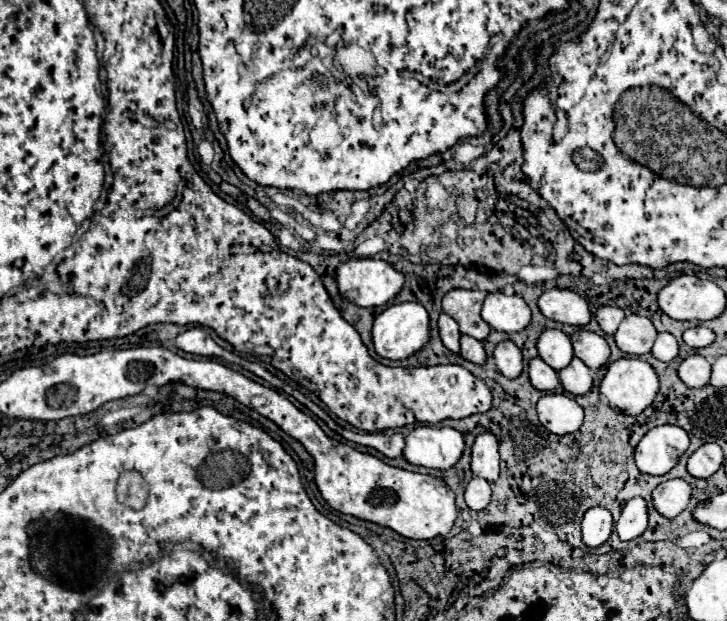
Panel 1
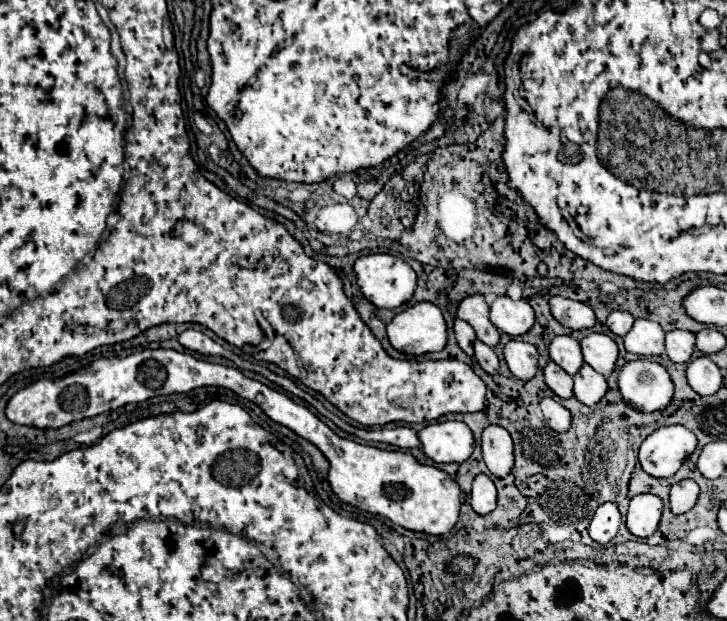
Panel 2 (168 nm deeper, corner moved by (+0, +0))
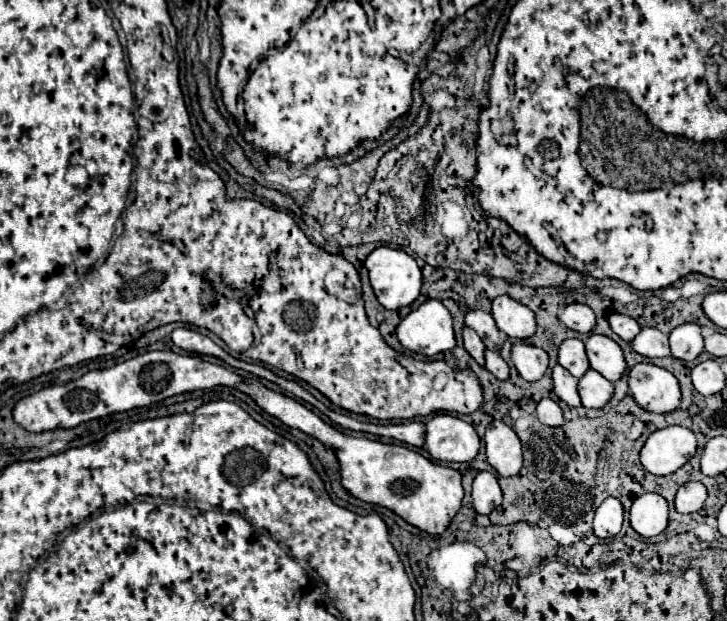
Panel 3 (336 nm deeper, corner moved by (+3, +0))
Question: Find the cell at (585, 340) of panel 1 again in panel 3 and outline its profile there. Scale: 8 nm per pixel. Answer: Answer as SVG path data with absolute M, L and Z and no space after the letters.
M591 334L585 342L585 350L587 350L591 368L597 370L601 376L605 376L611 382L619 380L621 374L627 370L627 364L625 364L619 344L607 336Z

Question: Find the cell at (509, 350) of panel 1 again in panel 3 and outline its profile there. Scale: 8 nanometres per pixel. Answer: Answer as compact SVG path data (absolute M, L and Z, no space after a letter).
M515 342L511 348L511 360L523 380L535 382L547 370L547 352L543 348L531 346L527 342Z

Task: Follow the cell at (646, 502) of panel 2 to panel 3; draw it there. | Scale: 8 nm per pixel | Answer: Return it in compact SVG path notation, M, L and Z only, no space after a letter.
M645 494L633 500L629 510L629 522L633 530L645 538L657 536L667 528L667 500L657 494Z

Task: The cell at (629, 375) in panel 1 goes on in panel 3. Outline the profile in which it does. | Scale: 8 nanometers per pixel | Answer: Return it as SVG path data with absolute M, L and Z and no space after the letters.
M649 362L635 364L629 370L629 390L633 400L647 412L667 414L677 408L681 390L677 378Z

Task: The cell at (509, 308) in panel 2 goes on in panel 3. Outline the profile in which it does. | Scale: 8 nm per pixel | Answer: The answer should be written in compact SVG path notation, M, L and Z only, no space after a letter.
M497 296L493 300L491 314L497 328L511 338L525 340L535 332L535 314L511 296Z

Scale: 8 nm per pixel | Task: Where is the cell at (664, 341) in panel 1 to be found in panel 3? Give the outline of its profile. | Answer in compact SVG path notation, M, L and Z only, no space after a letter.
M681 324L669 334L671 356L679 360L695 360L703 352L701 328L697 324Z

